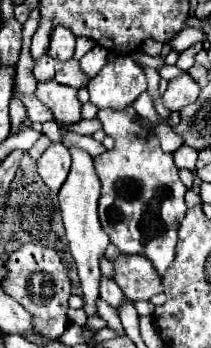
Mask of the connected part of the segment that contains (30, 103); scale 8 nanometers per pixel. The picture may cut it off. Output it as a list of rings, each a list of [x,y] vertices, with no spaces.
[[[35,95],[25,97],[25,109],[27,109],[27,117],[33,123],[45,123],[45,121],[51,121],[53,119],[51,109],[47,109]]]

